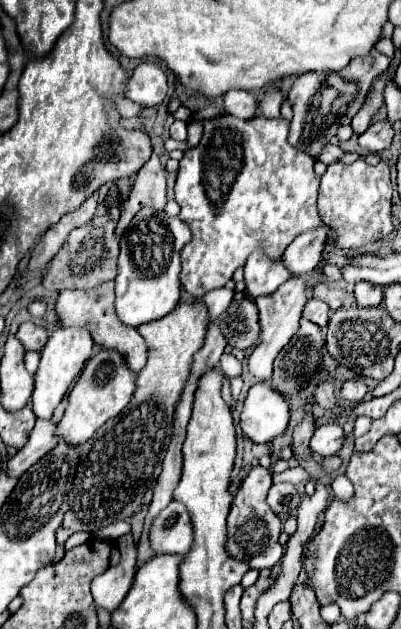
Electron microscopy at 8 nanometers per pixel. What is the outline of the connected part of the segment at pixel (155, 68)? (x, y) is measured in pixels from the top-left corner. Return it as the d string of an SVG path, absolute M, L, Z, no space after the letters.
M141 61L131 79L127 97L143 107L157 107L167 95L167 71L157 61Z

